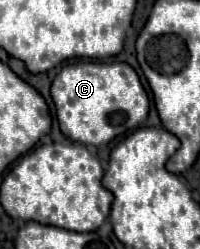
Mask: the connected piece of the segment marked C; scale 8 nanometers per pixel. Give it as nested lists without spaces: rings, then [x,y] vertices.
[[[85,62],[63,66],[51,84],[51,100],[61,132],[85,146],[107,146],[115,136],[137,128],[149,114],[149,98],[137,72],[125,62]]]

